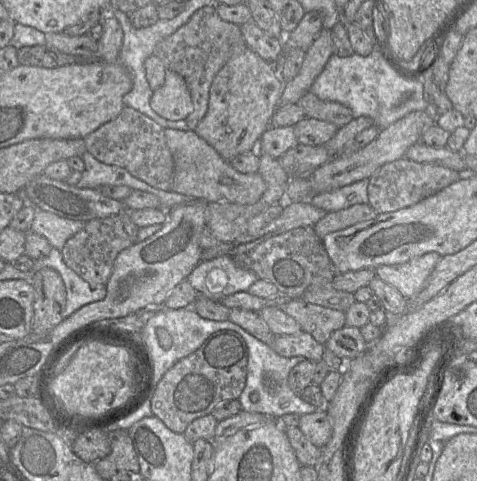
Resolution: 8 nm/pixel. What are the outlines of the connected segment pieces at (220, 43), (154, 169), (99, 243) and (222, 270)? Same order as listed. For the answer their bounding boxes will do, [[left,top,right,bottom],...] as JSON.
[[153,5,247,130],[83,106,174,191],[60,216,133,285],[186,255,259,301]]

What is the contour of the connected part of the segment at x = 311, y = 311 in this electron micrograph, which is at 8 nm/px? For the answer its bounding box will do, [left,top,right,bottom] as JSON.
[282,299,346,345]

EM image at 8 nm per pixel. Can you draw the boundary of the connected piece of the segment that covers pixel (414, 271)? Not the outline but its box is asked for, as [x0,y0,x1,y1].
[374,252,441,299]

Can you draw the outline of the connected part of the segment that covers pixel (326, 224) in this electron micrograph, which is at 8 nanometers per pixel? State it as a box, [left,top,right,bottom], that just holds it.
[315,204,378,239]

